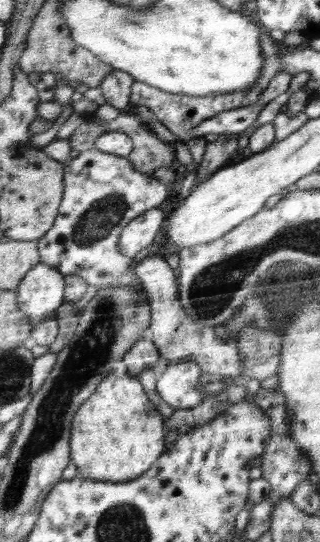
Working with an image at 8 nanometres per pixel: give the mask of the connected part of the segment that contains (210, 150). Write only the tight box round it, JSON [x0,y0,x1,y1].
[193,134,239,187]

